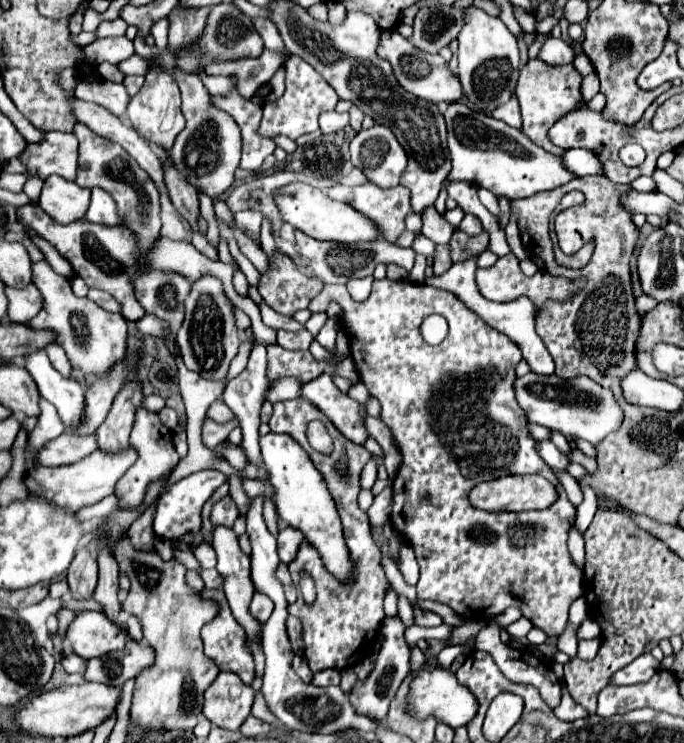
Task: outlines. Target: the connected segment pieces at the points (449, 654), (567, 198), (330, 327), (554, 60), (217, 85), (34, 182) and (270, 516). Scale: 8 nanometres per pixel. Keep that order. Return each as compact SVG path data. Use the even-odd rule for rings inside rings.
M450 645L450 647L444 647L444 649L438 653L438 661L440 661L442 669L450 669L452 661L454 661L458 655L462 655L462 651L464 651L462 645Z
M570 191L570 193L566 193L566 195L562 197L562 201L558 203L556 213L568 207L572 207L572 205L578 205L578 203L582 203L582 201L584 201L584 195L582 195L580 191Z
M328 319L326 321L326 325L324 325L324 329L318 333L318 337L316 337L316 341L322 345L322 347L326 347L328 351L336 351L336 333L338 333L338 321L336 319Z
M550 37L542 46L538 57L550 65L568 65L574 61L572 47L562 39Z
M204 69L198 71L198 77L202 79L202 83L208 87L208 91L212 95L224 95L230 91L230 79L228 77L212 77L212 75L206 75Z
M30 175L30 177L28 177L28 181L26 181L26 185L24 185L24 193L26 193L32 201L38 201L40 189L42 189L42 179L40 179L40 177Z
M270 499L264 501L264 521L266 521L270 533L276 535L276 533L278 533L278 521L280 521L280 519L278 519L276 509L274 509L274 503L272 503Z

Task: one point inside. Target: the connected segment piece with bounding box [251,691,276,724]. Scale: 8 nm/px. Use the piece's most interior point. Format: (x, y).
(259, 709)

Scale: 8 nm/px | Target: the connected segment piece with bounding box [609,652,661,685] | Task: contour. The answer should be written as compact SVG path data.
M644 653L632 663L617 671L610 680L610 685L632 685L644 683L660 670L661 664L651 655Z

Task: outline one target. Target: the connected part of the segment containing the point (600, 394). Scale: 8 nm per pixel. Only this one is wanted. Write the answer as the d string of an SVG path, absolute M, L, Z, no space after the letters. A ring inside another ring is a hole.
M528 373L524 377L514 379L514 393L518 405L522 407L530 423L538 423L548 429L560 431L566 439L580 437L590 443L598 443L608 433L616 431L622 423L622 409L616 405L612 391L596 385L588 377L560 379L556 375L544 377L544 375Z

